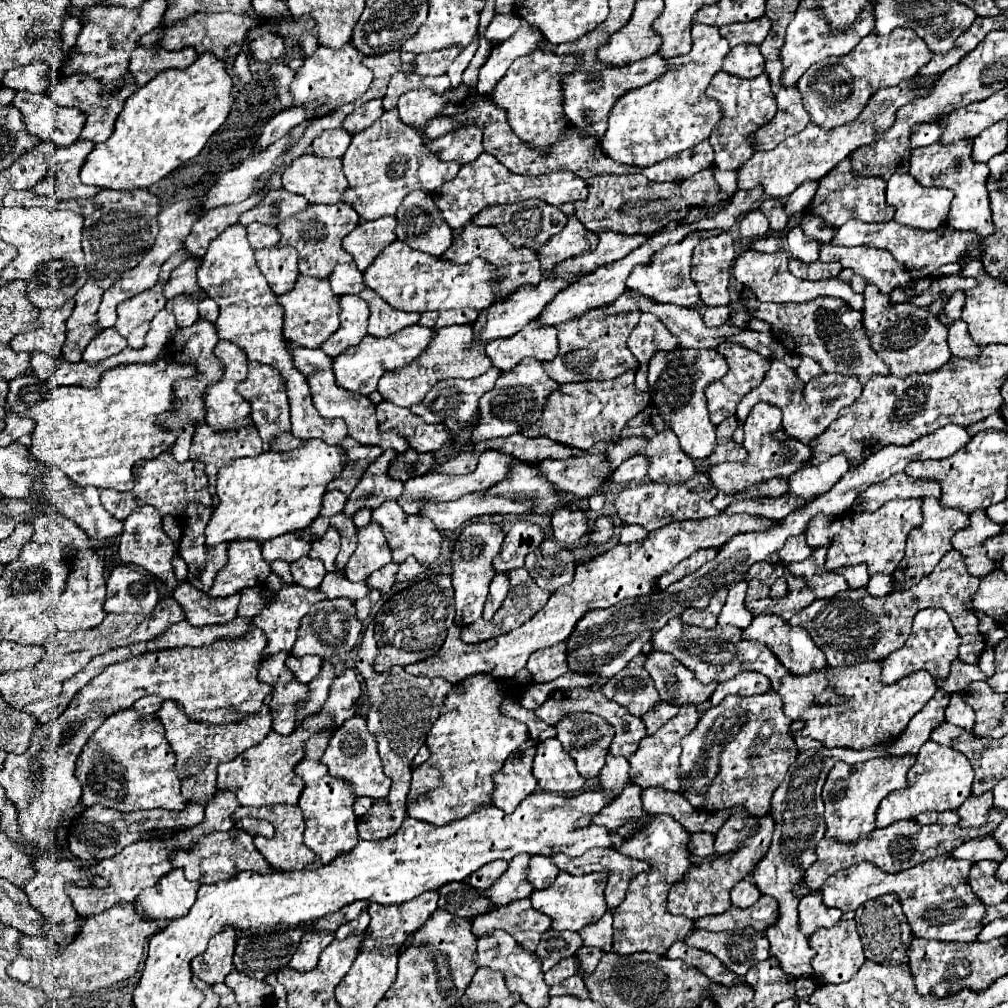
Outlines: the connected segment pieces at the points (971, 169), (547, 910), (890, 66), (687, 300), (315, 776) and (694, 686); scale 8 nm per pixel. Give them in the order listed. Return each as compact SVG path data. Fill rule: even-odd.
M970 140L960 142L958 146L942 146L930 144L924 148L912 150L910 156L910 174L922 186L944 186L954 192L954 200L948 212L948 226L954 230L974 230L980 236L990 234L994 230L990 218L990 200L986 194L986 178L990 174L986 164L970 162Z
M594 872L594 874L584 874L584 876L558 874L558 878L552 886L532 892L530 902L536 910L540 910L552 918L554 930L580 930L588 924L598 922L600 916L606 912L606 908L608 908L606 900L604 900L606 880L608 880L606 872Z
M894 30L886 38L868 34L846 56L826 58L810 66L796 82L796 88L802 94L804 108L808 110L812 122L822 130L832 130L858 118L870 94L874 94L878 88L896 86L900 80L912 78L924 64L930 62L930 58L930 48L914 34L914 30Z
M698 230L698 232L692 232L688 234L682 242L678 244L668 244L664 246L662 250L654 252L650 262L648 264L638 264L626 286L632 288L632 290L638 290L640 294L646 294L648 298L652 298L654 302L668 302L668 304L676 304L676 306L686 306L686 308L692 308L698 304L700 300L700 294L698 294L698 286L694 284L694 280L690 278L690 260L692 260L692 250L694 246L698 246L702 240L708 240L708 238L714 238L722 234L722 230Z
M326 728L324 732L312 734L304 742L304 758L294 766L296 776L304 780L304 790L300 794L298 806L304 814L306 830L304 830L304 844L322 860L322 864L330 862L334 854L348 852L356 846L358 834L356 834L356 814L352 810L352 804L356 802L354 786L342 778L334 778L328 774L328 766L320 762L330 738L334 736L336 728Z
M652 650L646 654L644 668L648 670L650 678L654 680L660 700L664 702L674 702L676 706L680 704L702 704L704 700L710 698L716 686L706 686L698 682L686 666L682 666L674 656Z

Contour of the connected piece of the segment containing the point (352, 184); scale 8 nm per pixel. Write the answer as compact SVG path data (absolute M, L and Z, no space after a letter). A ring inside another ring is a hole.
M394 108L384 112L370 128L352 136L352 142L342 156L342 170L348 180L342 202L354 206L362 220L374 220L394 216L402 198L414 190L434 192L442 182L448 182L458 174L460 164L438 160L424 144L420 130L412 124L404 124Z

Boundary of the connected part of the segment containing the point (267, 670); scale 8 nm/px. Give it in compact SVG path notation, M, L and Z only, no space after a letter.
M288 652L274 654L274 658L266 658L264 664L260 666L258 680L264 682L264 684L270 684L270 686L292 682L294 674L290 674L290 670L286 670L286 664L284 664L286 656L288 656Z

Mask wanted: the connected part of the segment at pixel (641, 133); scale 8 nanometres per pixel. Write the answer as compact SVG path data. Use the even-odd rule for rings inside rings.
M692 22L690 32L692 50L688 54L670 58L668 70L658 80L626 92L610 110L608 130L604 132L600 146L612 160L646 168L696 146L718 126L722 118L720 104L708 98L704 90L710 78L722 68L722 62L730 52L730 44L720 36L718 26Z

